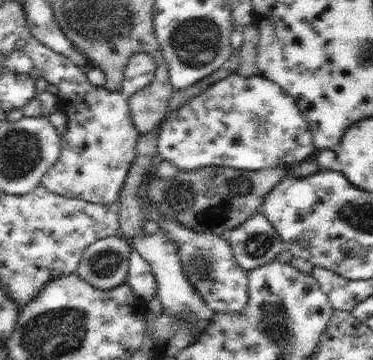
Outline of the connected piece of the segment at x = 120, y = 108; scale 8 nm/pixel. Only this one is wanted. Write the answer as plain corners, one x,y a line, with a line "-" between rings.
26,33
23,38
25,39
24,51
33,61
35,68
41,72
41,76
48,83
58,86
58,101
63,102
63,108
65,108
68,118
67,133
61,136
61,154
55,164
43,175
40,183
47,190
67,198
83,199
88,203
99,203
113,207
113,204
120,199
120,190
126,181
132,162
135,160
136,146
140,137
129,112
128,100
134,92
140,91
152,81
156,71
154,56
146,52
136,52
131,58
129,73
123,80
122,88
119,91
111,91
104,86
93,86
81,67
65,55
60,55
39,42
31,33

